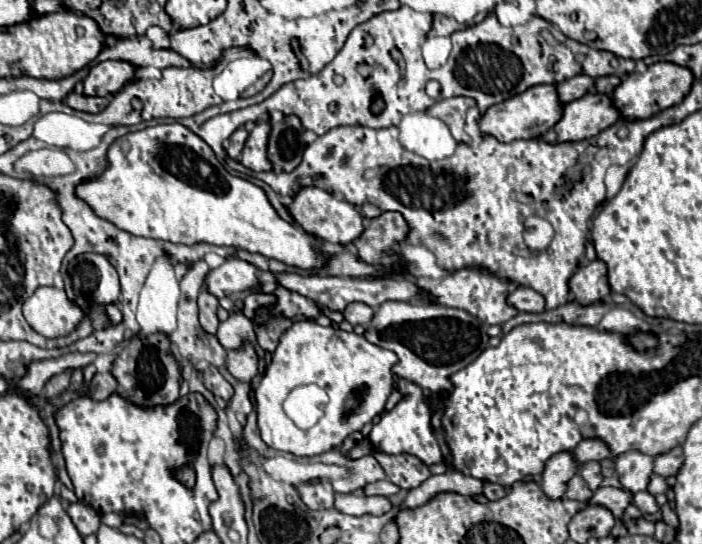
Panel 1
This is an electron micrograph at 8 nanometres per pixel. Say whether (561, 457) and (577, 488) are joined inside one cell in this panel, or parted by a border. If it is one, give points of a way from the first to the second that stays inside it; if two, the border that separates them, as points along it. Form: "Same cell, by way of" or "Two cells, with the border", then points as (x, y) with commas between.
Two cells, with the border (565, 495), (568, 482), (576, 474), (579, 473)

